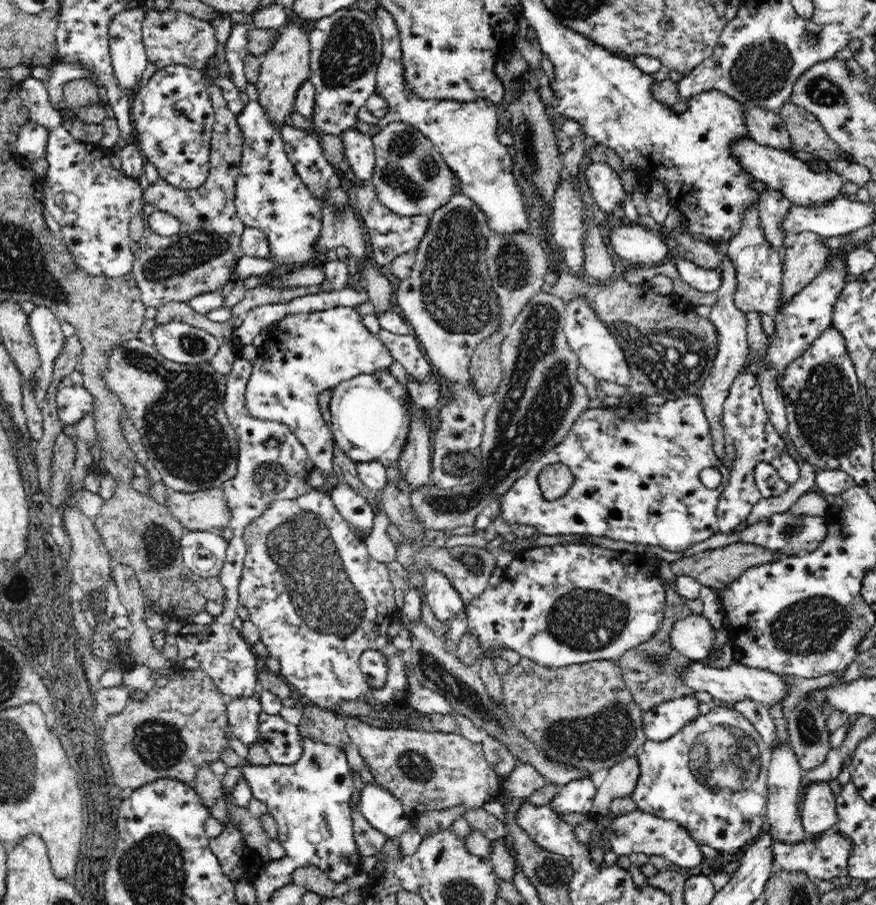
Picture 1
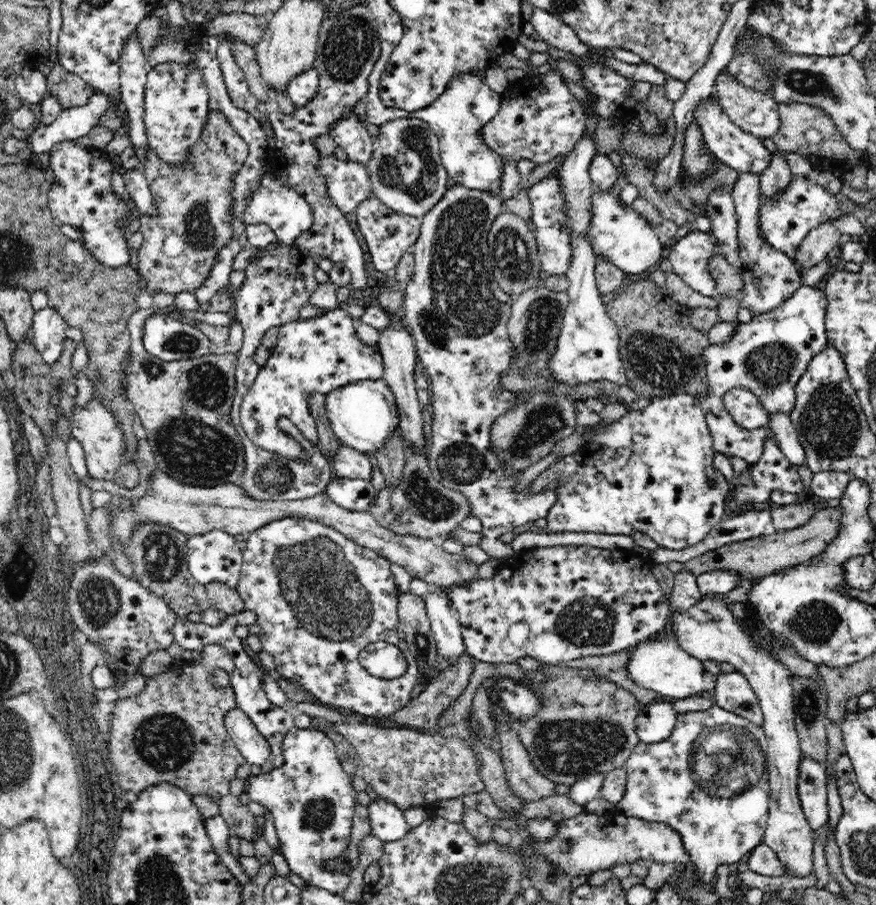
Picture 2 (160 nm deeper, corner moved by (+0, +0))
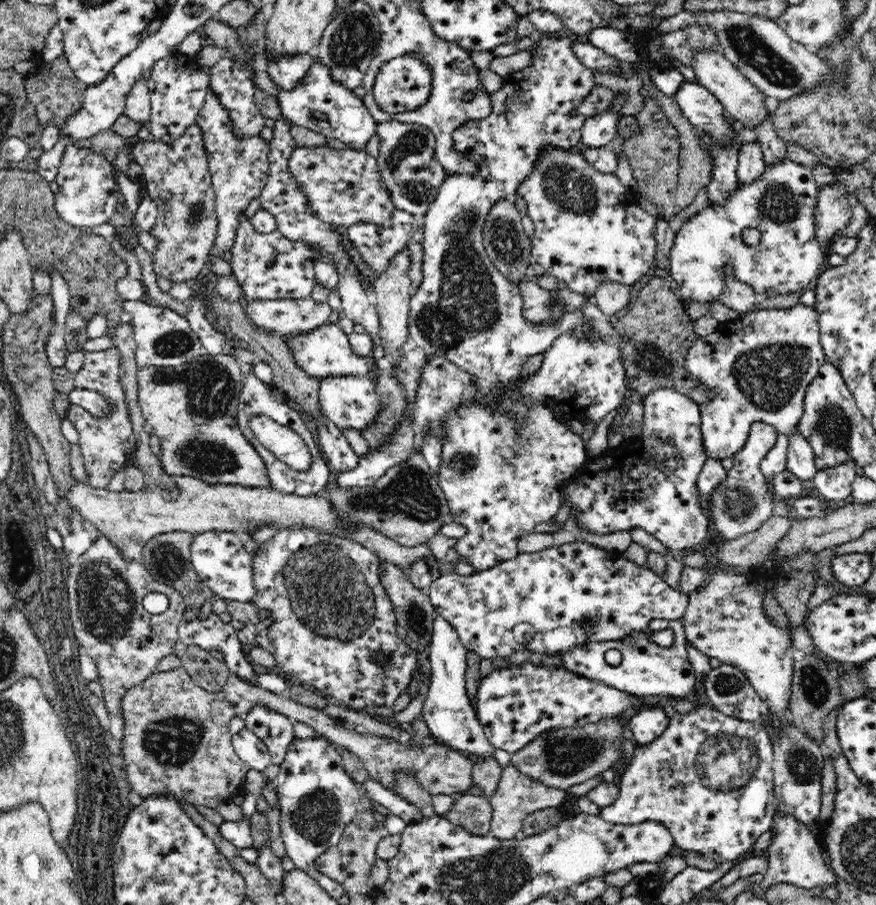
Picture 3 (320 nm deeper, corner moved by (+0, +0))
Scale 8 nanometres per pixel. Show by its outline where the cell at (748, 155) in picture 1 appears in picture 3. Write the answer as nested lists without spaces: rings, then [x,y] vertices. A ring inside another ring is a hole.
[[[682,82],[673,95],[684,116],[699,132],[708,133],[716,143],[725,145],[735,137],[735,130],[726,122],[722,103],[704,86]]]

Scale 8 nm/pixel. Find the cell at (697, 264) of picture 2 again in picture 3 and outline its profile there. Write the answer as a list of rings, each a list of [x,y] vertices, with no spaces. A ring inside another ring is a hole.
[[[786,157],[767,166],[751,183],[745,185],[738,183],[721,207],[709,203],[700,209],[696,216],[688,218],[676,233],[669,256],[670,280],[675,283],[679,297],[686,303],[691,300],[709,303],[719,300],[722,288],[726,284],[724,277],[726,264],[732,264],[734,276],[740,282],[749,284],[760,298],[774,298],[780,294],[803,293],[808,288],[814,289],[814,283],[827,267],[828,255],[826,250],[816,248],[813,234],[813,212],[818,191],[819,187],[814,181],[811,169]],[[746,228],[760,230],[762,236],[758,245],[746,245],[742,241],[742,232]]]

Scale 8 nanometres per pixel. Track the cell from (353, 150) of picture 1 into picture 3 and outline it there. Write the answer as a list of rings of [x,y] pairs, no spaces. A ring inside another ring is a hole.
[[[316,59],[313,64],[305,76],[306,80],[302,80],[302,84],[296,86],[296,90],[280,89],[280,94],[276,98],[282,117],[294,125],[309,128],[327,138],[337,138],[350,149],[365,150],[378,125],[374,122],[374,117],[370,115],[363,100],[344,84],[333,80],[330,68],[320,64],[320,59]]]

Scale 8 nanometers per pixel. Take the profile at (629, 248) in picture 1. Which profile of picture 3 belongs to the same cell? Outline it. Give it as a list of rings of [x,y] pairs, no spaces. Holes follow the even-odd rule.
[[[577,148],[544,149],[537,156],[531,173],[518,185],[515,197],[519,196],[526,200],[527,215],[536,227],[534,235],[530,236],[532,260],[570,290],[592,297],[604,282],[619,282],[630,286],[652,268],[657,251],[657,219],[640,208],[638,196],[620,183],[616,173],[600,173],[590,166]]]

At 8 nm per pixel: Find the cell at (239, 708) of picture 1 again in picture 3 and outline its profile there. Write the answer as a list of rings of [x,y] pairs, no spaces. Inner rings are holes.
[[[237,717],[230,721],[231,741],[237,756],[248,767],[261,773],[271,764],[271,756],[266,743],[262,742],[245,723],[244,718]]]

